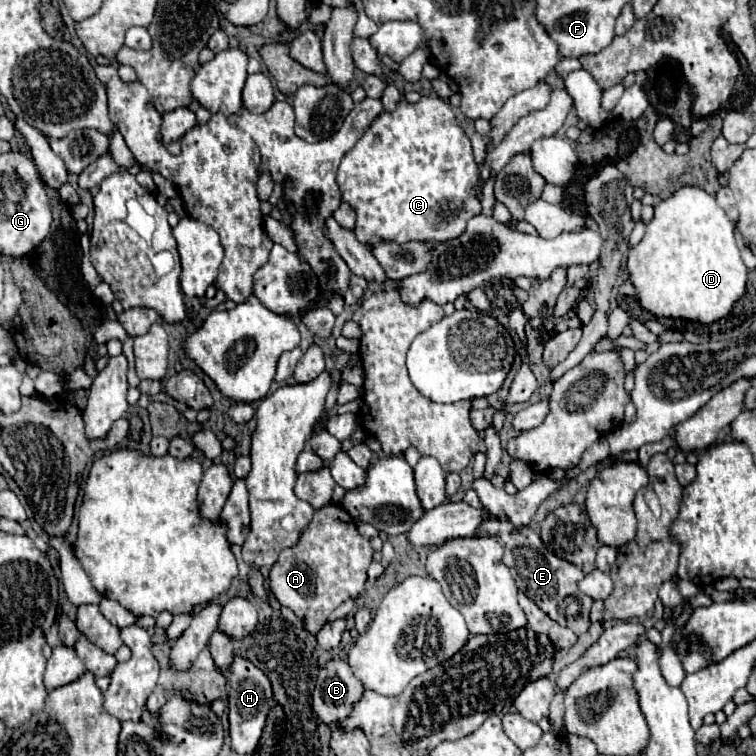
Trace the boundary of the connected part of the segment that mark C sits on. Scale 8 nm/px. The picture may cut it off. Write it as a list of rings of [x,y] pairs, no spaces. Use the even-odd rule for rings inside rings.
[[[564,87],[556,89],[546,109],[534,111],[528,117],[520,119],[494,149],[486,151],[484,163],[476,165],[470,139],[464,133],[464,129],[458,125],[450,105],[444,99],[432,95],[432,97],[422,97],[418,103],[408,103],[402,97],[394,111],[382,111],[372,121],[372,125],[352,147],[352,151],[344,155],[338,167],[336,181],[342,193],[342,201],[356,211],[356,229],[354,229],[356,239],[364,245],[370,245],[370,241],[408,243],[412,239],[438,245],[438,243],[452,241],[454,237],[460,237],[466,231],[466,221],[482,213],[478,195],[482,191],[482,185],[488,181],[488,177],[496,177],[504,169],[504,165],[510,163],[514,155],[528,153],[530,145],[536,139],[552,137],[564,125],[572,109],[574,109],[574,101],[570,93],[566,93]]]

